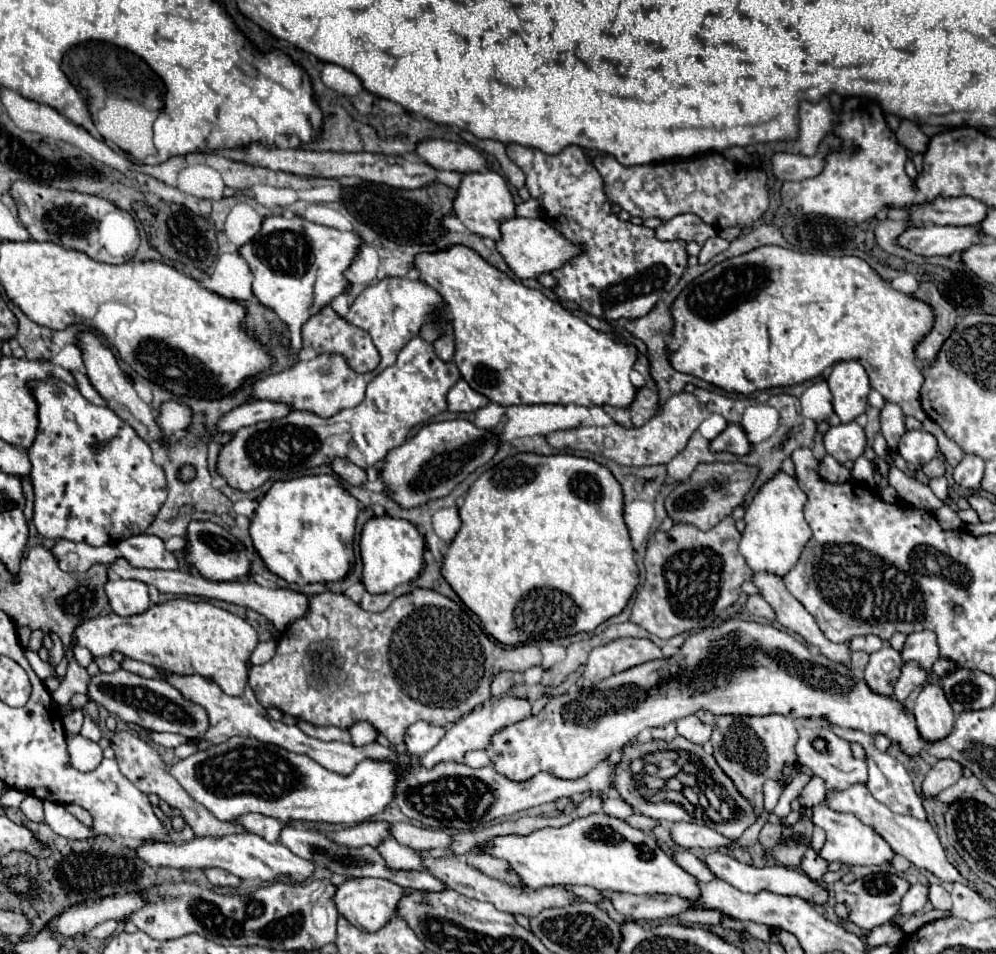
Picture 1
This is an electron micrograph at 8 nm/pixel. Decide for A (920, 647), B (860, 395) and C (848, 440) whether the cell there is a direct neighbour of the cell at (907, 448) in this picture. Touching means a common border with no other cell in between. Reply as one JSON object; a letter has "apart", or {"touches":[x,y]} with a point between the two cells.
{"A":"apart","B":"apart","C":"apart"}

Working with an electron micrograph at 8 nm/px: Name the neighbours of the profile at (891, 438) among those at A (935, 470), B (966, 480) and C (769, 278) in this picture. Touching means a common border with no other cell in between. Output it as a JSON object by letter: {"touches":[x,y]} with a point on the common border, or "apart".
{"A":"apart","B":"apart","C":{"touches":[898,405]}}

